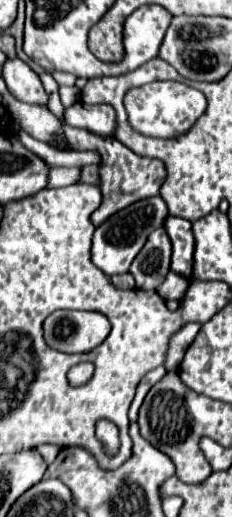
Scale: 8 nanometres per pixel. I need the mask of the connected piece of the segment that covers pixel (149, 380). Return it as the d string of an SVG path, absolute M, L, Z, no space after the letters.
M157 367L157 369L149 371L149 373L139 381L135 399L133 399L131 407L129 407L129 419L131 419L131 421L137 421L137 411L139 411L141 403L143 403L143 399L145 399L145 395L147 395L147 391L149 391L149 389L151 389L163 375L165 375L165 369L163 369L163 367Z

